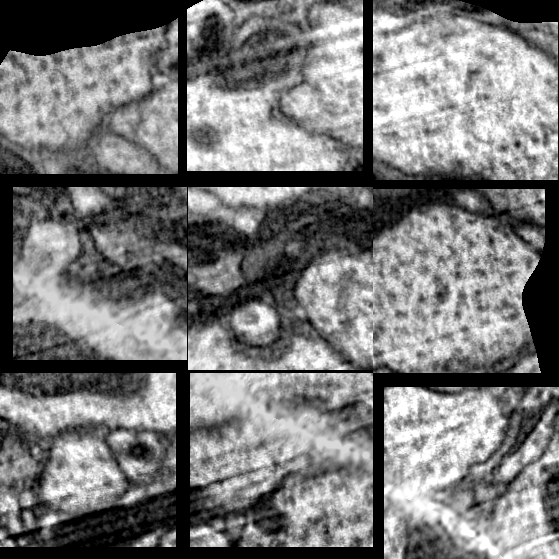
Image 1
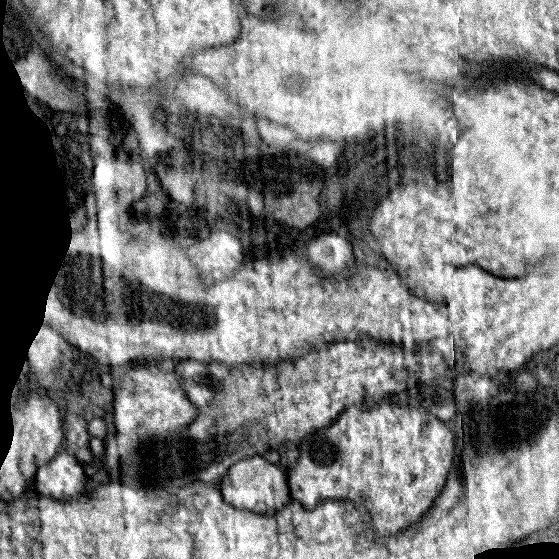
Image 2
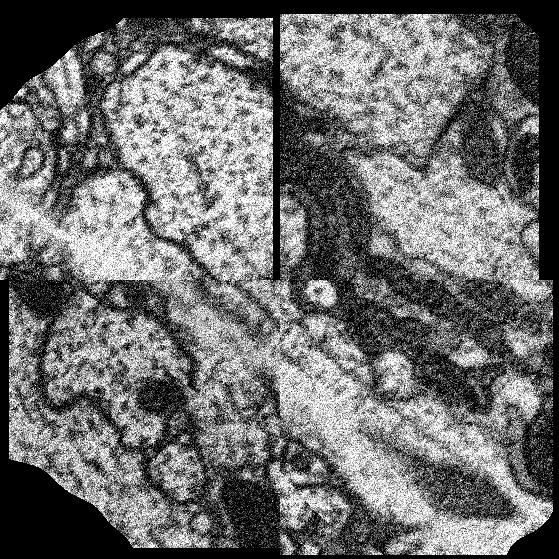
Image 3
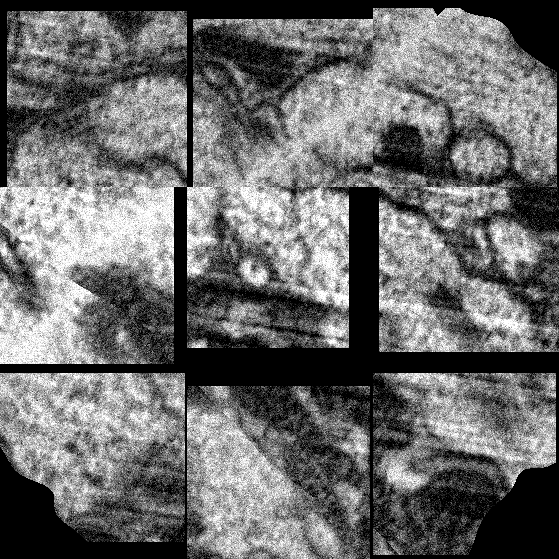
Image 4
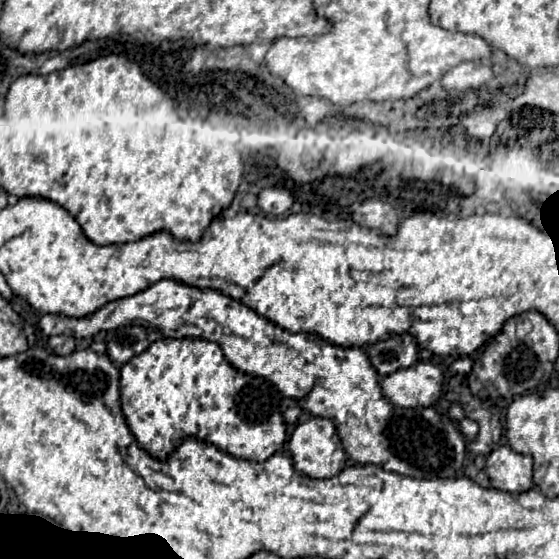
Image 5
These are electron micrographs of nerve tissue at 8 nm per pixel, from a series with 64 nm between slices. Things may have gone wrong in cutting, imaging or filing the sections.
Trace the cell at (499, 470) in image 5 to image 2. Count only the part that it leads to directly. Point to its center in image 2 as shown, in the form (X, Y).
(63, 479)

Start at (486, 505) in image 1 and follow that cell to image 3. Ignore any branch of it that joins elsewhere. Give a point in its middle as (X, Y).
(52, 255)

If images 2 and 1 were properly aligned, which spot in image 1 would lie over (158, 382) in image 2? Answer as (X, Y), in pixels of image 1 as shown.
(88, 452)

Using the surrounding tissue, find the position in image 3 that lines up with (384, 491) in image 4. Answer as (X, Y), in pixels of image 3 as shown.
(537, 373)

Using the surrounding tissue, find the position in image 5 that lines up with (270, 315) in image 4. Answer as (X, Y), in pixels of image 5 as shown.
(316, 184)

